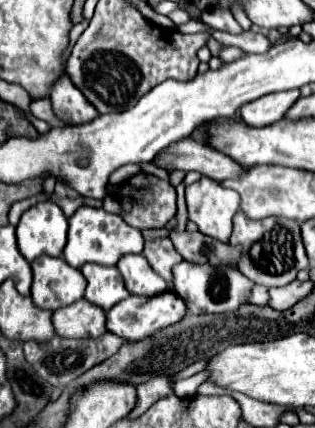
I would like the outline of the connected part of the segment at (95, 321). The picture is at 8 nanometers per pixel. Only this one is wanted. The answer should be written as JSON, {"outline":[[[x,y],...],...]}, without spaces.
{"outline":[[[81,298],[53,312],[53,326],[65,338],[97,338],[107,332],[105,312]]]}

